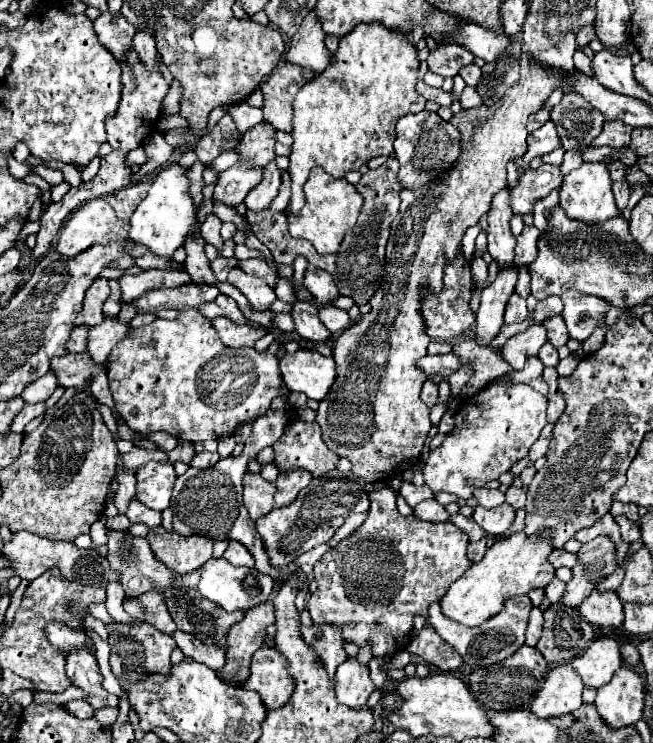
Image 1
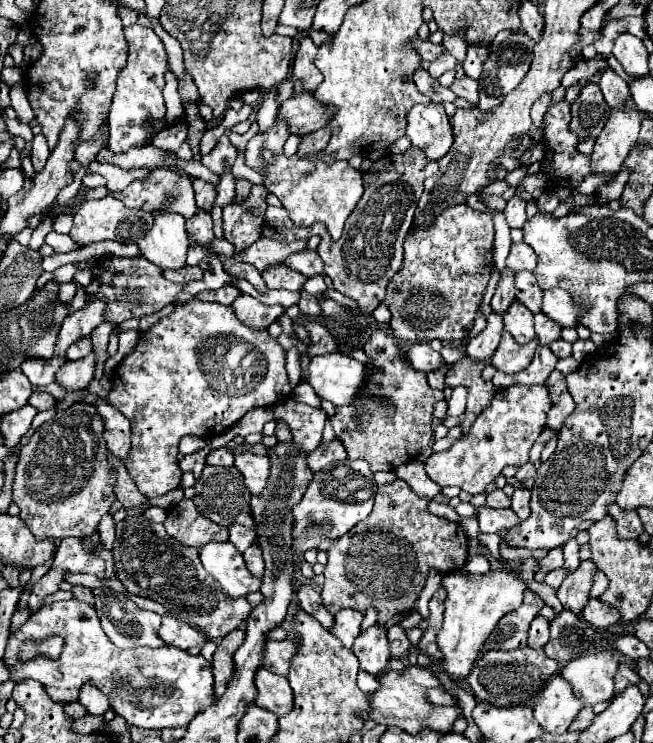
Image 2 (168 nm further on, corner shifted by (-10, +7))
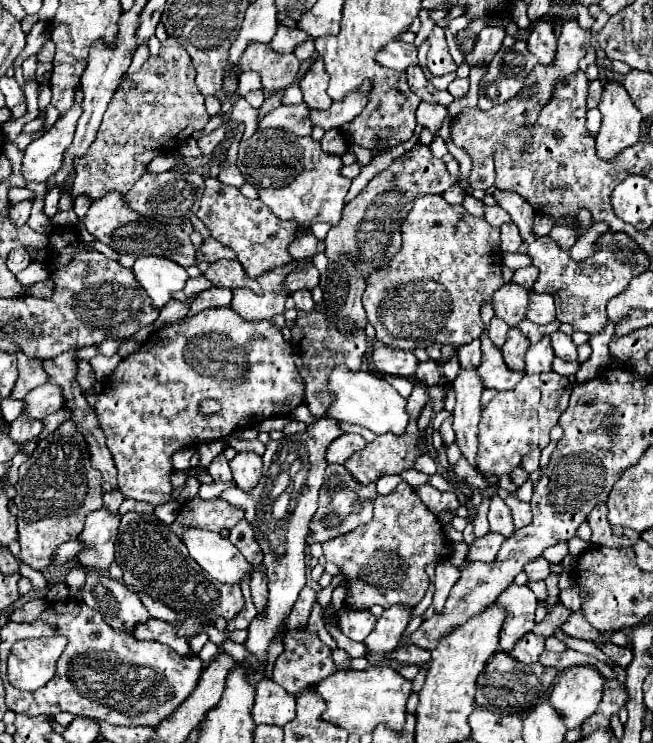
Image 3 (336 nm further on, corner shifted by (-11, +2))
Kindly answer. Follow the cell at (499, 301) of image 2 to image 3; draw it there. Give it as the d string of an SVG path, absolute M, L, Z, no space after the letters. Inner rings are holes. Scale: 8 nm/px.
M492 318L490 330L488 330L488 338L492 340L494 346L502 348L502 344L506 342L506 332L508 332L508 326L500 318Z

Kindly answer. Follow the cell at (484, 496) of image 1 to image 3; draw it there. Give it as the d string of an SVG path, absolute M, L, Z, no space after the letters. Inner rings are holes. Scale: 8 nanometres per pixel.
M494 496L490 502L488 522L490 522L490 532L498 532L504 538L510 538L514 534L514 522L512 522L510 508L504 504L500 496Z

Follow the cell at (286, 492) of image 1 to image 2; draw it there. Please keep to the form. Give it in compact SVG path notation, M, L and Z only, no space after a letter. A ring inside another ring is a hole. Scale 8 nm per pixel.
M341 441L321 443L313 453L307 455L307 465L309 465L311 473L317 473L323 467L327 467L331 463L339 463L343 459L347 459L347 453L345 453L345 447Z

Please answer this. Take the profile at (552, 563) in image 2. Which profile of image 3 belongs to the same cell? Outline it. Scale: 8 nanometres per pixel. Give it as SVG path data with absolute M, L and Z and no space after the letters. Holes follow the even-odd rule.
M538 556L536 560L528 562L524 566L524 572L530 580L546 580L546 576L550 574L550 568L548 568L548 560L544 556Z

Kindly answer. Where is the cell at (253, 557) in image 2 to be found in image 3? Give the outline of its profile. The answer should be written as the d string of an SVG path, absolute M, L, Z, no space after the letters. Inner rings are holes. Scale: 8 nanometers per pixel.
M254 570L252 580L250 580L250 590L252 590L252 602L258 610L258 614L262 614L264 604L268 602L268 578L266 578L266 574L260 574Z

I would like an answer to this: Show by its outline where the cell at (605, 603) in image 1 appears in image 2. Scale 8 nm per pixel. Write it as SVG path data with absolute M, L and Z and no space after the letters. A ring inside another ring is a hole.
M589 599L587 607L583 609L583 619L597 629L607 629L621 621L619 611L611 609L611 605L603 605L599 599Z

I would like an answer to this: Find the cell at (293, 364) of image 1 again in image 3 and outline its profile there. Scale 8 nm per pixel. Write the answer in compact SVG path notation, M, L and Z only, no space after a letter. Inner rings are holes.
M336 366L330 374L330 388L336 394L336 400L330 406L328 416L350 424L360 424L378 436L386 432L392 432L396 436L404 434L410 422L410 416L406 412L406 400L386 380L370 372L350 372L344 366Z

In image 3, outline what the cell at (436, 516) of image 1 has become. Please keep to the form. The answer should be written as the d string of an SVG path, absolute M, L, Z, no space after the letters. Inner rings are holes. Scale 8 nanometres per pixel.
M424 484L424 486L418 486L416 488L416 494L420 496L420 500L434 512L434 514L440 514L442 510L456 510L460 506L458 498L454 492L440 492L436 488L432 488L430 484Z

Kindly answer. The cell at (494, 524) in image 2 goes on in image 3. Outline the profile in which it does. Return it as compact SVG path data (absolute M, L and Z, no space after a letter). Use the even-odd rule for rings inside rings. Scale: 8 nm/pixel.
M494 532L486 534L484 538L474 540L472 546L470 546L470 552L466 556L466 562L476 562L476 560L492 562L496 558L502 542L504 542L504 538L500 534L494 534Z

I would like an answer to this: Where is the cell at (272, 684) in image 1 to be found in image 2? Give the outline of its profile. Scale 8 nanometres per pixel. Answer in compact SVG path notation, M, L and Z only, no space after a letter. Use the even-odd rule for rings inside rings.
M265 667L255 673L255 687L257 699L255 703L275 715L285 715L293 709L293 689L283 675L275 675Z

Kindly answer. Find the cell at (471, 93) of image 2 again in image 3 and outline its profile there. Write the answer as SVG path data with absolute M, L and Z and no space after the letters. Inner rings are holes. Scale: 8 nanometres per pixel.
M456 78L454 82L450 82L448 92L450 92L454 98L466 96L466 92L468 92L468 78Z

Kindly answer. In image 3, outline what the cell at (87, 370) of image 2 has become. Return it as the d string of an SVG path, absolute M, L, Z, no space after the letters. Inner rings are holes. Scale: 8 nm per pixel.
M42 384L36 390L32 390L28 398L24 398L22 414L26 414L32 420L42 420L48 414L60 410L62 404L64 404L64 398L62 398L60 388L52 384Z

